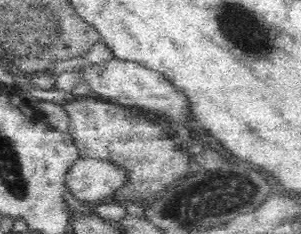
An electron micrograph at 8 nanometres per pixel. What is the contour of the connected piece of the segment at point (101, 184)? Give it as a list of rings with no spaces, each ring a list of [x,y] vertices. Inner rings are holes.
[[[77,156],[64,175],[66,189],[84,203],[96,203],[131,185],[131,172],[126,167],[95,156]]]

